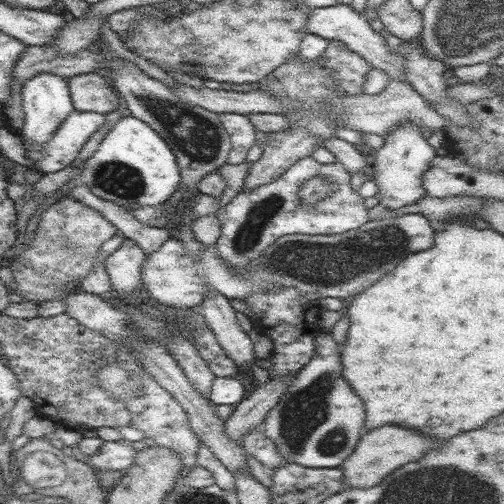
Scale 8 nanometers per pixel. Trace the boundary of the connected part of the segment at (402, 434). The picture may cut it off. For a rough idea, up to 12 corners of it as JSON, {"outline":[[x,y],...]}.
{"outline":[[398,426],[363,432],[344,489],[380,484],[442,442]]}

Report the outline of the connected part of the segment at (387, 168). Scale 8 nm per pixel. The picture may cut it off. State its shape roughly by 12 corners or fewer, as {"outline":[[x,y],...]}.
{"outline":[[414,122],[388,133],[371,179],[388,210],[426,195],[438,152]]}

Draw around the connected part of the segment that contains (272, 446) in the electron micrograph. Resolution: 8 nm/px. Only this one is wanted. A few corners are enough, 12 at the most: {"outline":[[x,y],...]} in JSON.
{"outline":[[265,423],[250,429],[241,446],[267,472],[288,464],[267,438]]}

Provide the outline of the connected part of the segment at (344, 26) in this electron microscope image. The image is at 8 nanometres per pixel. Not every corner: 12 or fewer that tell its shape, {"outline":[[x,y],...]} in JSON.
{"outline":[[352,5],[312,8],[308,32],[336,39],[390,79],[407,82],[392,53]]}

